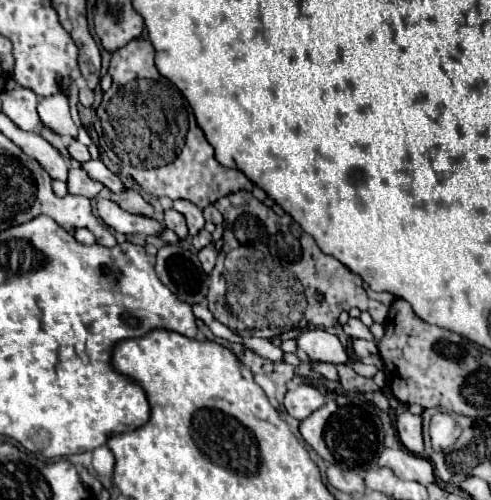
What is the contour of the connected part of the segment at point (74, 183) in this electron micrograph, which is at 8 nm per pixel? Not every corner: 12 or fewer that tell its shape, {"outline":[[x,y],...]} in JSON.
{"outline":[[81,167],[69,169],[67,191],[95,199],[103,185]]}

